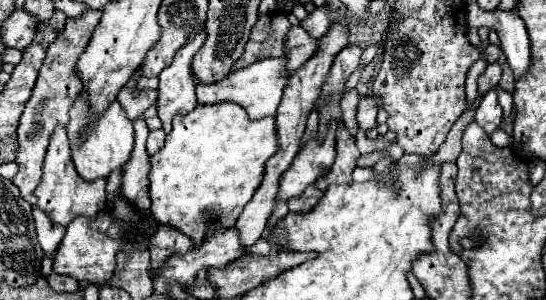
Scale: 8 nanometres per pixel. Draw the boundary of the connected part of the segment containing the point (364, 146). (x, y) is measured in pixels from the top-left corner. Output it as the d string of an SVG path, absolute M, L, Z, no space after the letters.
M358 130L358 134L356 134L356 146L358 146L360 154L376 152L376 150L382 150L382 148L387 148L395 143L395 141L393 143L384 142L382 138L378 138L378 140L368 140L360 130Z

